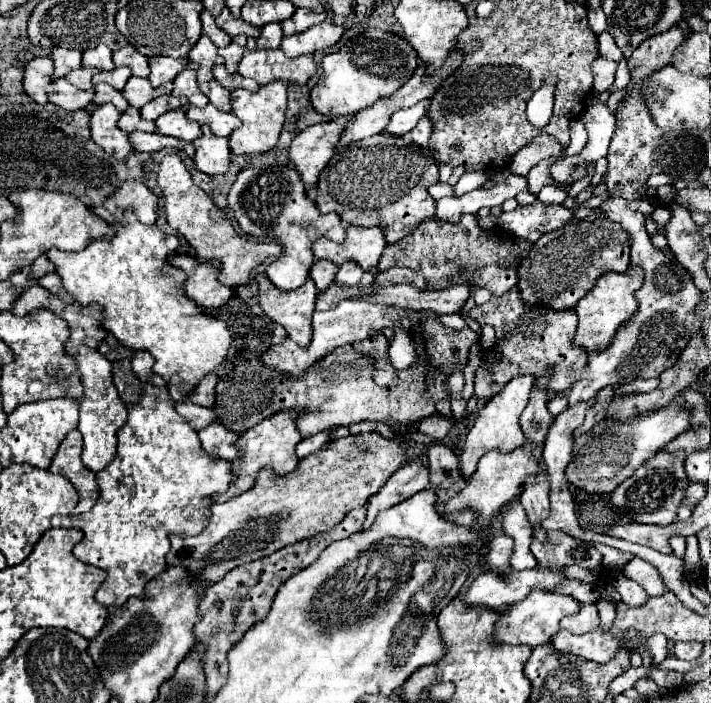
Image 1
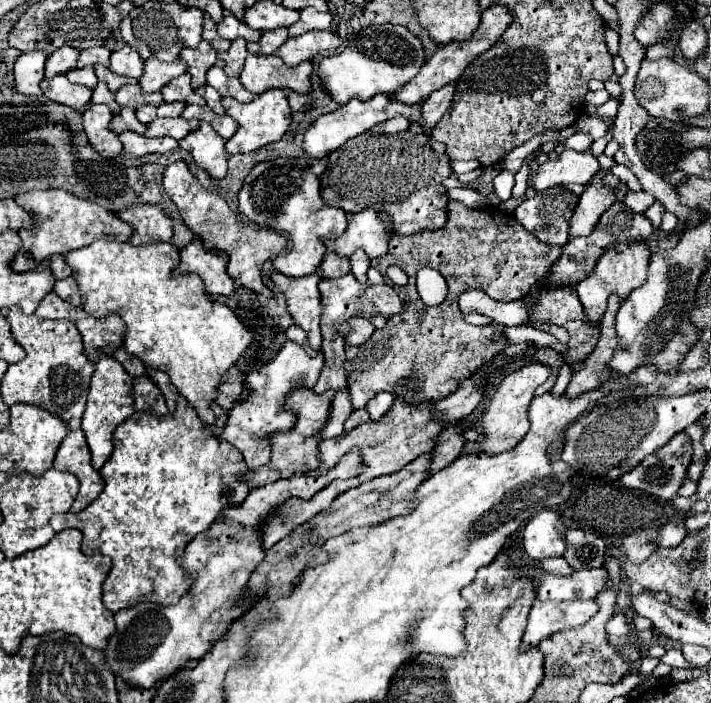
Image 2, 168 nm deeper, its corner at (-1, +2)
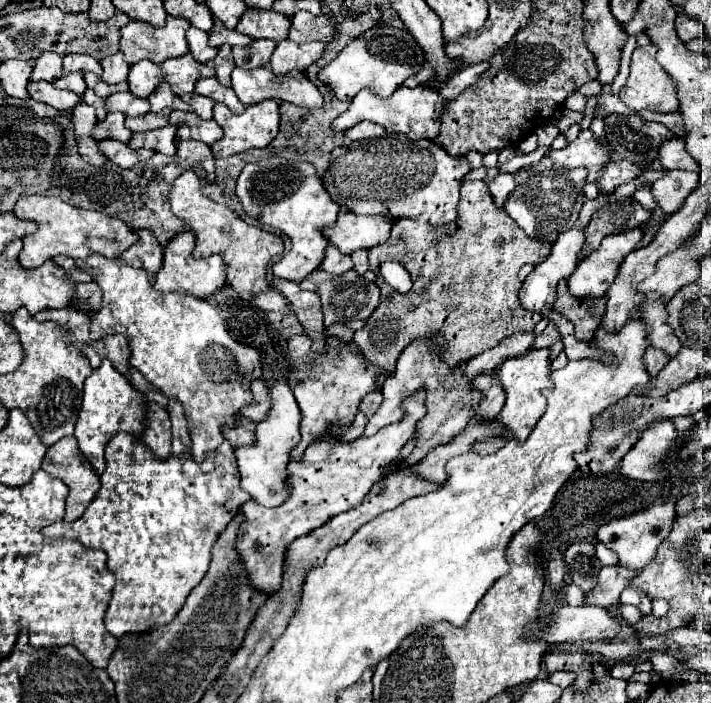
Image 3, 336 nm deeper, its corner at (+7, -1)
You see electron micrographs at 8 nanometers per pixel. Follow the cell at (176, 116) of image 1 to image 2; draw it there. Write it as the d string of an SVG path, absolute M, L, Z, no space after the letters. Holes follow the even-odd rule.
M155 118L151 124L147 124L145 136L157 138L157 136L169 136L175 140L181 140L187 136L187 132L193 132L199 128L199 120L185 120L185 118Z

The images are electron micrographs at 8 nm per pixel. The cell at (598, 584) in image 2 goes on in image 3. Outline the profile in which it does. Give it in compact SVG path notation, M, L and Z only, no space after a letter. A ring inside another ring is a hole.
M621 565L603 567L597 575L597 585L591 589L591 593L585 593L585 597L583 597L585 605L609 607L613 603L619 603L621 591L629 585L629 581L635 575L637 575L635 571L627 571Z

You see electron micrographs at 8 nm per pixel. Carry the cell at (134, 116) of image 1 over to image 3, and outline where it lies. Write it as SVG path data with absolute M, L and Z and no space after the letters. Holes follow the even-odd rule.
M107 113L103 121L99 121L93 129L93 137L97 141L101 139L119 139L127 143L131 139L133 131L125 127L125 115L123 113Z

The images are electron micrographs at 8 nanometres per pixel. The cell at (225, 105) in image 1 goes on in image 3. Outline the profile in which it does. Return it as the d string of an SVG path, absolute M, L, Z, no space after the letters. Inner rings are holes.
M193 93L191 105L193 105L193 111L195 111L201 119L213 119L213 105L215 105L215 101L213 101L213 99Z

